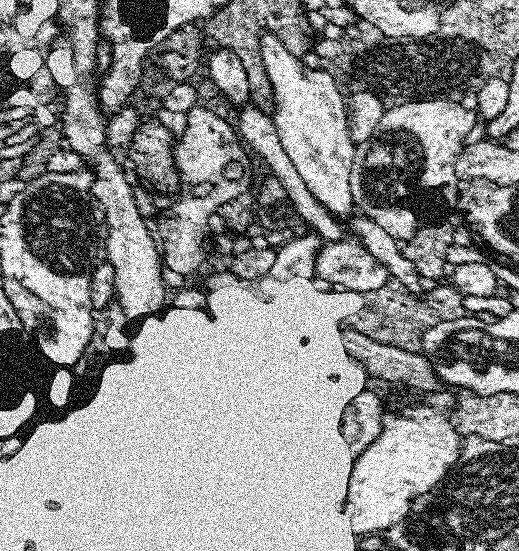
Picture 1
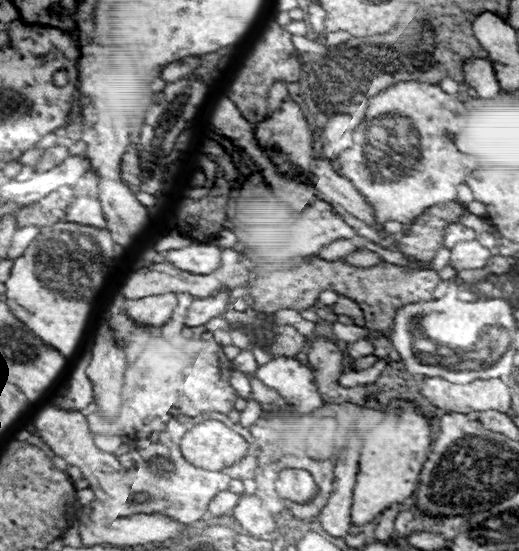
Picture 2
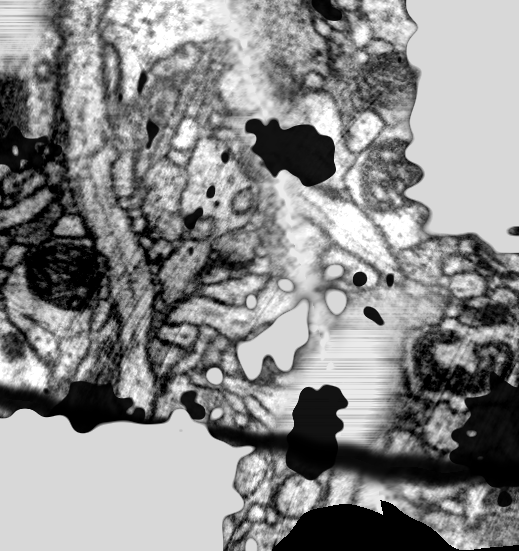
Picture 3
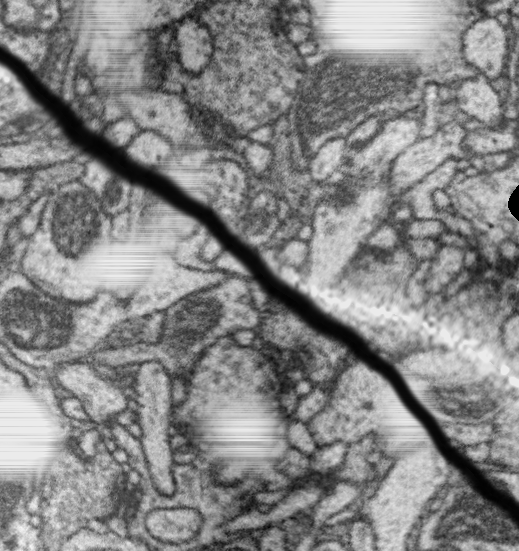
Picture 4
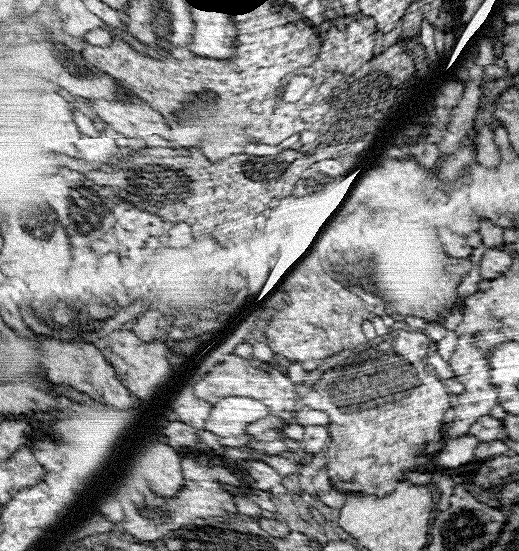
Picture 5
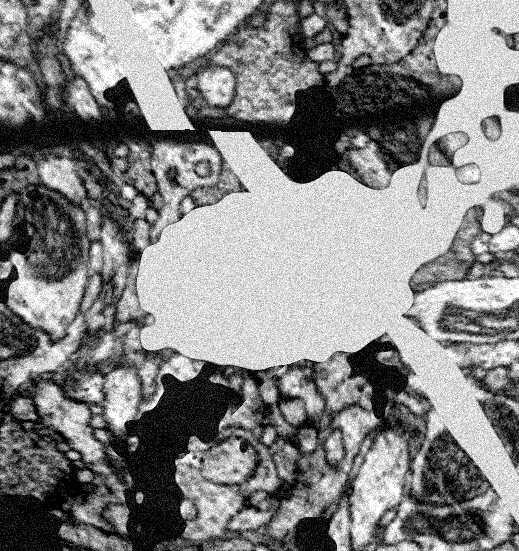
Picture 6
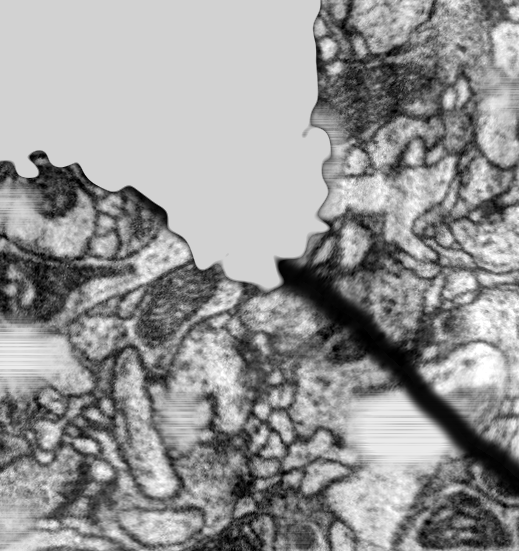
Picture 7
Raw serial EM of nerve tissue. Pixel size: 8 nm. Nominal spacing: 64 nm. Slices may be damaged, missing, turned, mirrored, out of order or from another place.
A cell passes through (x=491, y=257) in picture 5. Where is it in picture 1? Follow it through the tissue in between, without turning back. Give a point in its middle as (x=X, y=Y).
(x=478, y=281)

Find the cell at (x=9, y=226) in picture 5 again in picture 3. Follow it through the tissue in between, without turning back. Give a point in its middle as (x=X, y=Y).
(x=51, y=296)

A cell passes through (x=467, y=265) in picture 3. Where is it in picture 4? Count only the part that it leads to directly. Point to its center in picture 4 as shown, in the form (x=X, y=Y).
(x=422, y=249)

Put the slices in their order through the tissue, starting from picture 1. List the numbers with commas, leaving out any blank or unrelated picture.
1, 3, 2, 6, 4, 7, 5

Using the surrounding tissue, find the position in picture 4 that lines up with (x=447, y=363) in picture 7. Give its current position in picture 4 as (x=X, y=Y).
(x=453, y=364)

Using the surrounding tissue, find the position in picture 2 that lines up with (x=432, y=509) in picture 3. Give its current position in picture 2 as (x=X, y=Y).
(x=431, y=543)

